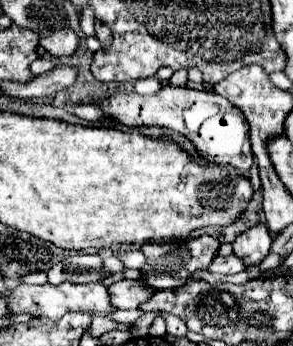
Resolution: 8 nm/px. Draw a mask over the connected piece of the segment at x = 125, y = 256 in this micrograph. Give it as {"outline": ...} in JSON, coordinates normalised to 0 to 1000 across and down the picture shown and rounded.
{"outline":[[[392,720],[392,743],[420,760],[420,772],[474,777],[502,749],[481,725],[433,725],[433,720]]]}

